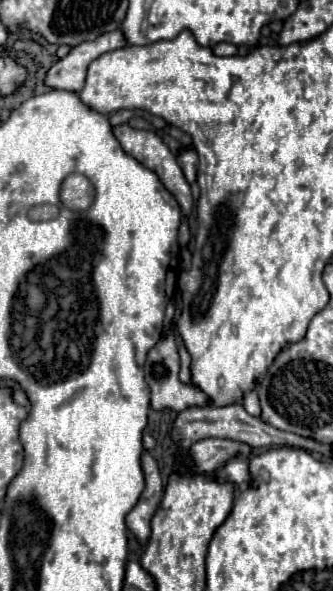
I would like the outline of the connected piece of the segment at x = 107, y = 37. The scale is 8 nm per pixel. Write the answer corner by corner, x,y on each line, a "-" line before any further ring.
120,30
110,32
110,34
102,34
100,38
96,38
94,42
82,42
80,46
72,48
70,54
62,60
58,60
44,78
44,84
48,88
56,88
56,90
68,90
68,92
80,92
84,86
84,78
86,78
86,68
92,60
96,60
98,56
118,50
126,44
124,36

